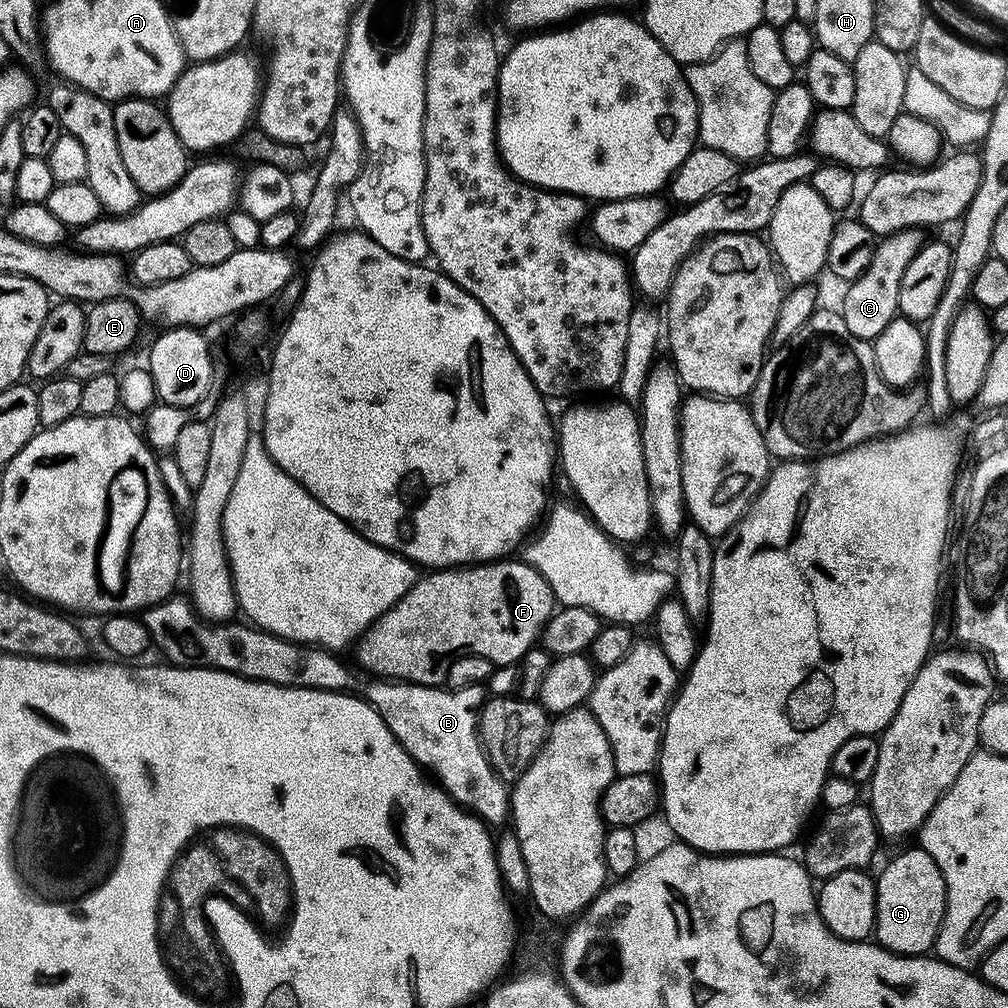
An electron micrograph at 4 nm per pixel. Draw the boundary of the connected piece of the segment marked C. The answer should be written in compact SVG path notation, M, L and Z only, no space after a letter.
M912 228L883 237L875 245L873 260L864 275L847 285L848 293L844 296L842 315L854 338L875 342L882 330L886 330L886 326L890 326L890 322L894 322L900 316L902 278L906 278L910 262L914 262L914 258L918 258L918 254L923 250L926 243L924 236L923 231Z

